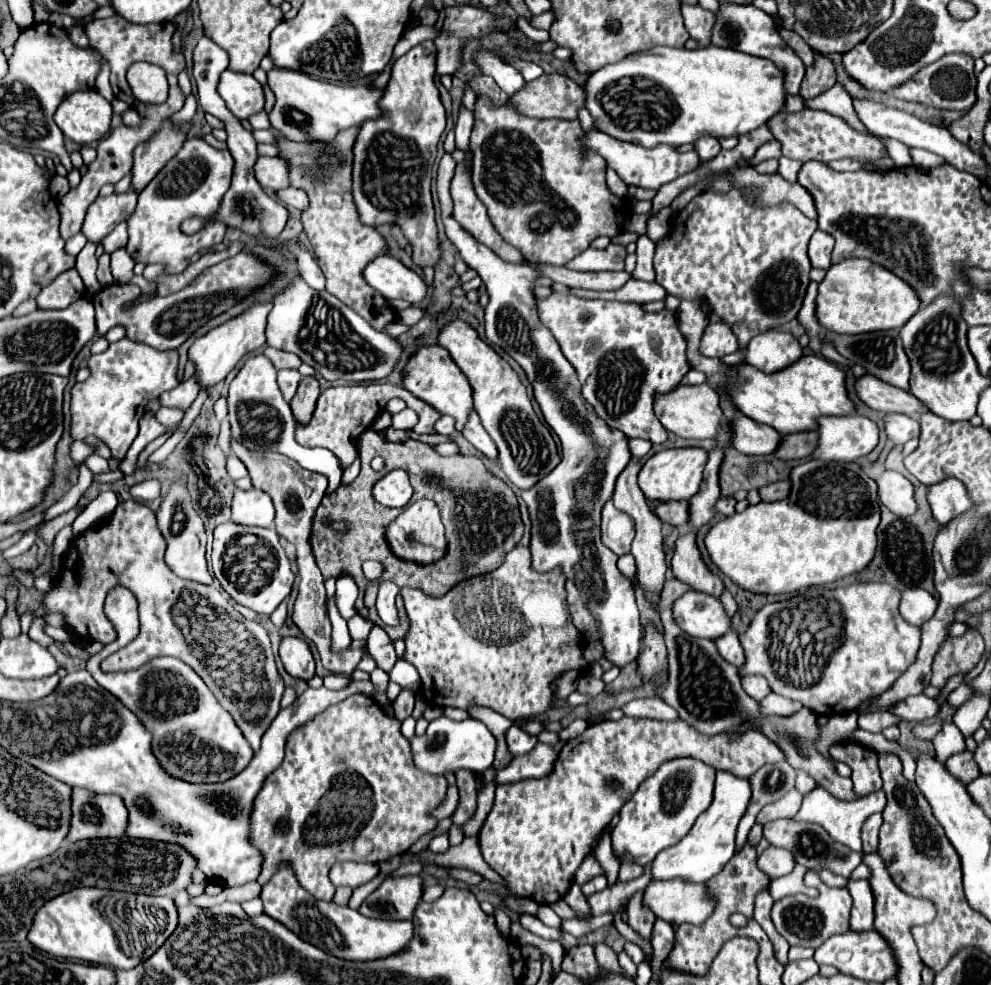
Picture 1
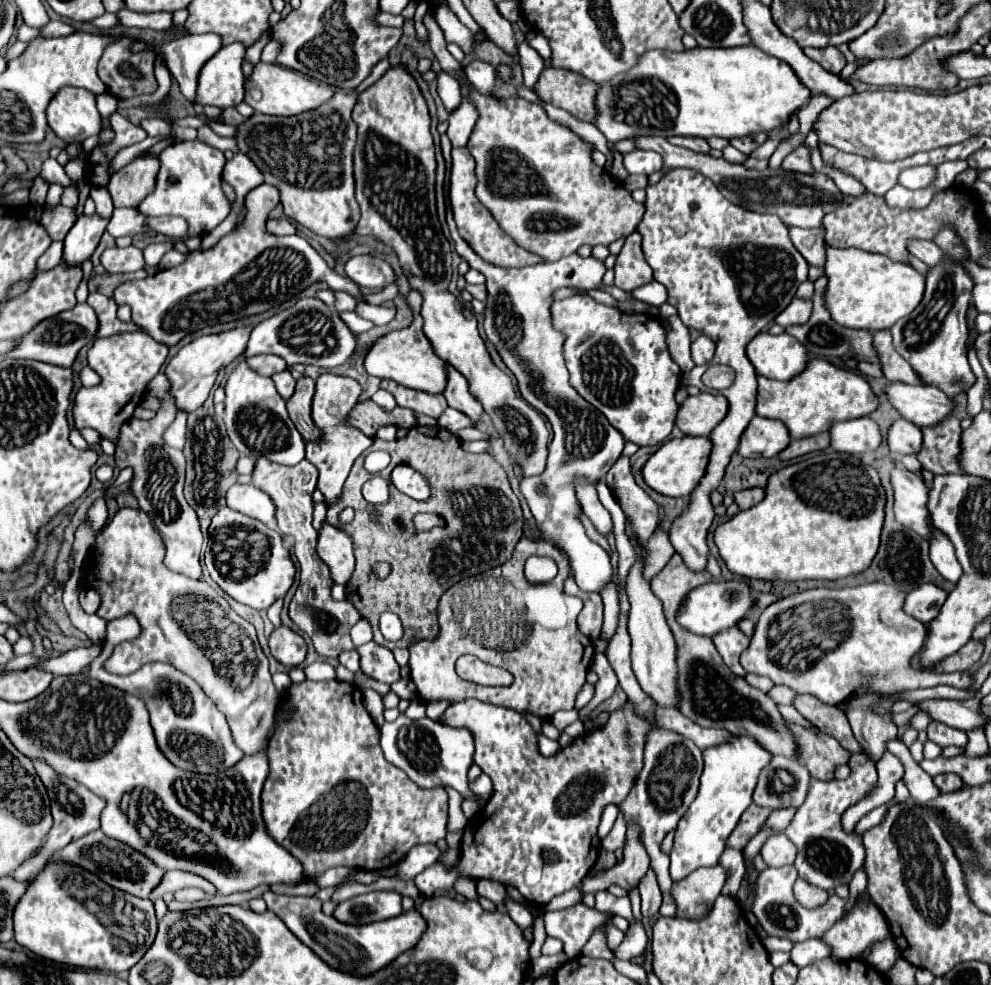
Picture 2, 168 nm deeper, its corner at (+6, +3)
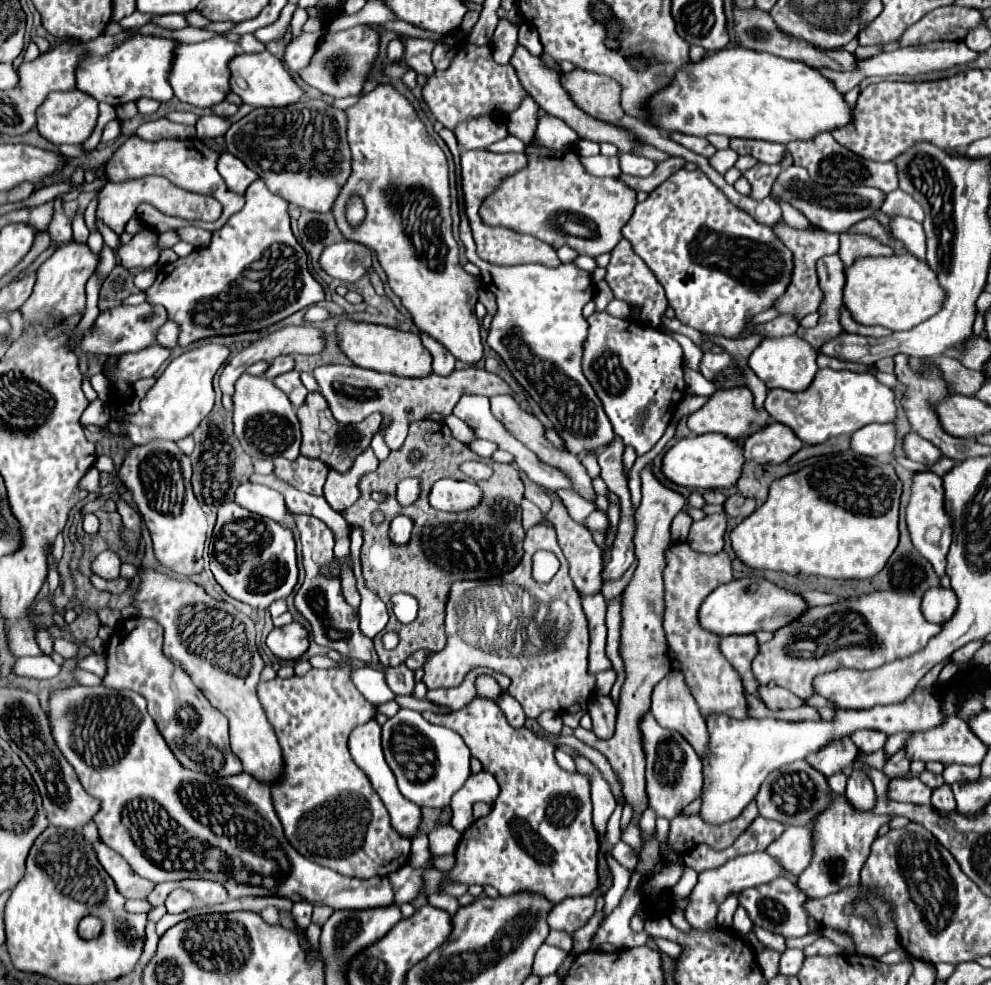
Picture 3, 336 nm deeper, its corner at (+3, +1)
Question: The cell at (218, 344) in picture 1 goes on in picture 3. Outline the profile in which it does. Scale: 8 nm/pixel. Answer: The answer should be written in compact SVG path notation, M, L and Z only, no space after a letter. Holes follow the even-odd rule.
M204 344L200 348L186 350L182 356L174 358L156 380L156 384L142 398L140 410L128 416L128 422L124 424L124 434L130 438L130 442L136 446L144 446L152 440L176 442L190 436L214 406L212 378L226 358L228 348L222 344Z

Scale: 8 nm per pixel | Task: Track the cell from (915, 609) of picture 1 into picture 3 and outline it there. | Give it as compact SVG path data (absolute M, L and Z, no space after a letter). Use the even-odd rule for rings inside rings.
M942 586L932 588L930 592L926 592L922 600L922 612L926 620L936 624L948 622L954 616L956 608L958 608L958 598L952 588L942 588Z

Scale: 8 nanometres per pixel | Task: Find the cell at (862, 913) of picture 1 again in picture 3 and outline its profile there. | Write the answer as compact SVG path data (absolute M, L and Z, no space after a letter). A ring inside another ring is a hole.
M818 938L816 942L812 942L810 946L804 948L804 956L814 956L814 954L842 954L842 950L838 946L834 946L832 942L828 942L826 938Z

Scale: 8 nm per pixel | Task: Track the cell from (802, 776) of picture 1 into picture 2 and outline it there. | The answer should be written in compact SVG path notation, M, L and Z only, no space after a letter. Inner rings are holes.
M787 806L787 808L781 808L781 810L773 812L773 814L769 816L769 820L767 820L767 826L773 826L773 828L779 828L779 830L785 830L785 828L789 826L789 822L793 820L795 810L797 810L797 808Z

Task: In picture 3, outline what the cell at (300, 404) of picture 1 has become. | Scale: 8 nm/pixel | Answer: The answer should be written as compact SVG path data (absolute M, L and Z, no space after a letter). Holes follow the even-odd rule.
M310 392L306 398L306 404L302 404L302 408L298 408L298 420L302 424L300 454L306 458L318 458L336 472L348 472L350 466L354 464L356 456L362 454L370 446L370 440L374 438L374 434L382 422L382 416L374 414L374 416L368 416L366 420L358 422L358 424L340 424L332 416L322 394Z

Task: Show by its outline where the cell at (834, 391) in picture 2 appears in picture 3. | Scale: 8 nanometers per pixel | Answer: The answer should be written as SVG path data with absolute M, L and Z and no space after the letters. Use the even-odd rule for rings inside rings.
M818 370L808 390L792 394L788 390L770 390L766 396L766 412L772 420L790 426L804 444L822 444L832 436L852 434L872 422L894 422L894 392L872 374L854 374L850 370Z

